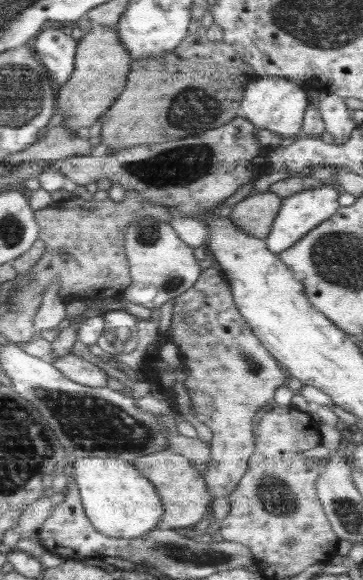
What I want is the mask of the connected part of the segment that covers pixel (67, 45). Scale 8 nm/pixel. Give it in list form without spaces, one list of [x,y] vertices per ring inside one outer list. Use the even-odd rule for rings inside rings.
[[[50,28],[40,32],[29,45],[51,73],[55,87],[67,84],[76,66],[76,40],[66,36],[62,30]]]

